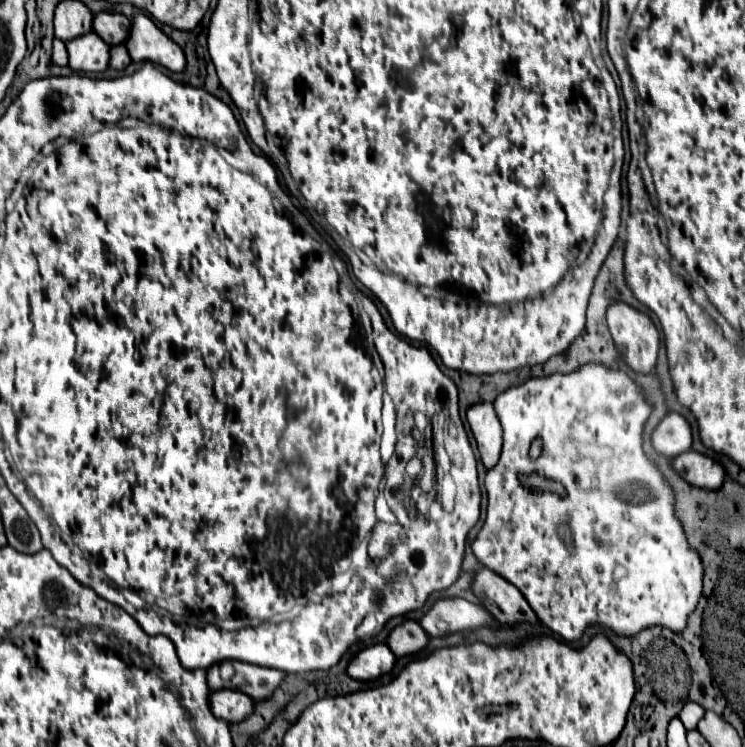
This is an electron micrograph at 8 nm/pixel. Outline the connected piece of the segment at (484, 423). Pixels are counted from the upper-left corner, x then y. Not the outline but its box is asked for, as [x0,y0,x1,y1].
[467,402,503,470]

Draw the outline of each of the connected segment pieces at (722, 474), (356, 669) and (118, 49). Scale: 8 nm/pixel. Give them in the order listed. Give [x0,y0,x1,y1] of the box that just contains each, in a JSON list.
[[673,450,727,490],[347,644,395,680],[109,44,131,70]]

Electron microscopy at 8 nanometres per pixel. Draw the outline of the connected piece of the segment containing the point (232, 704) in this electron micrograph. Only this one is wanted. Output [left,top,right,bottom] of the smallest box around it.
[211,690,255,724]

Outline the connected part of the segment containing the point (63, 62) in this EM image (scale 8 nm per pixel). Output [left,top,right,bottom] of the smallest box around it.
[53,38,67,66]

